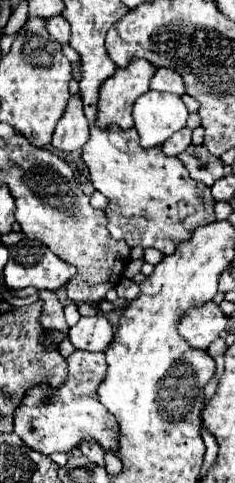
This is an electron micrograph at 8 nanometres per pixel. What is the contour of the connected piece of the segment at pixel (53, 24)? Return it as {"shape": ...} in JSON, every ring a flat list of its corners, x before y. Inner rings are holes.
{"shape":[[63,16,49,18,49,20,47,20,47,30,49,30,49,34,51,34,57,42,61,42,61,44,67,44,69,38,71,38,71,34,69,34,69,22,67,22]]}

